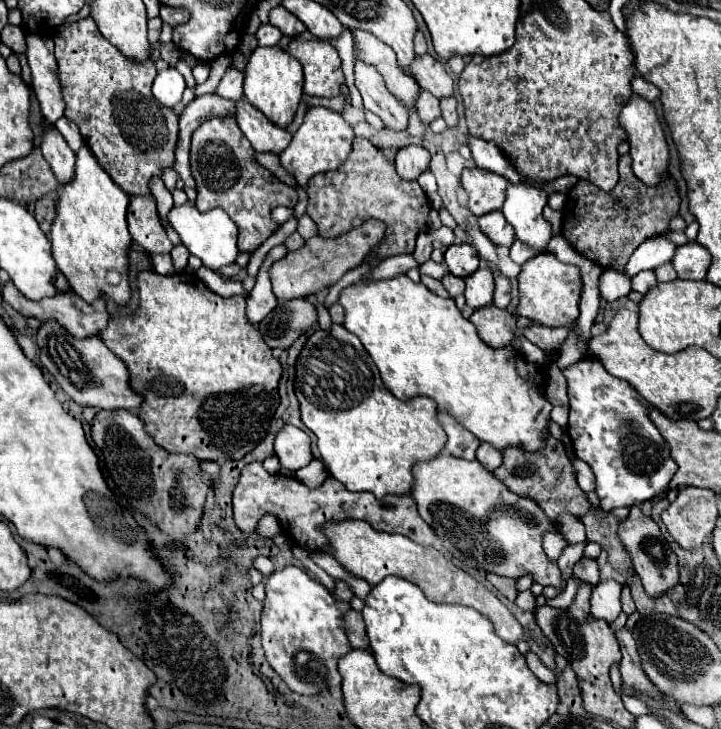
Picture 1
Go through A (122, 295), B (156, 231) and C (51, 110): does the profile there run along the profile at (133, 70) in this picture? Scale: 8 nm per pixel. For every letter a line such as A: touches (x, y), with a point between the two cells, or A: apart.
A: touches (106, 171)
B: touches (139, 195)
C: touches (58, 75)

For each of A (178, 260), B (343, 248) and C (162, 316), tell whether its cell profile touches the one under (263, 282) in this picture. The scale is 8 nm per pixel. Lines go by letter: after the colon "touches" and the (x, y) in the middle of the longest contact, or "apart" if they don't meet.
A: apart
B: touches (271, 284)
C: touches (247, 316)

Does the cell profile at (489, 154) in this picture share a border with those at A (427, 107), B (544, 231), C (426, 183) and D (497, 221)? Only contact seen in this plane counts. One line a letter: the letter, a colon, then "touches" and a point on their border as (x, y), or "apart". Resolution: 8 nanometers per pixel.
A: apart
B: touches (518, 184)
C: apart
D: apart

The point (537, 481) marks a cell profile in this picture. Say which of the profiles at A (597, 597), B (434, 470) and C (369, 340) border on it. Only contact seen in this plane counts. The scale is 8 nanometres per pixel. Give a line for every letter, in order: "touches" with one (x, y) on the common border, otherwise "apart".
A: apart
B: touches (524, 495)
C: touches (526, 449)

